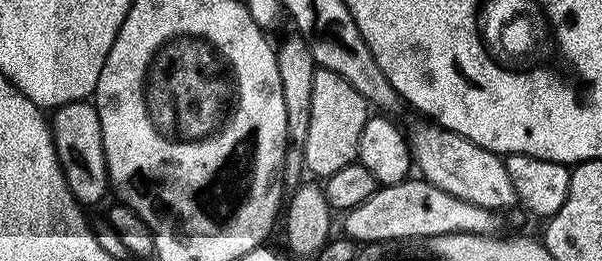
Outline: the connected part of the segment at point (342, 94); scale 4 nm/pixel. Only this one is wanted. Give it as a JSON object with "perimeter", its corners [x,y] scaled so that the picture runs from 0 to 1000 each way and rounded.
{"perimeter":[[[523,264],[518,307],[518,421],[512,460],[508,540],[508,648],[528,690],[548,682],[595,598],[598,506],[611,448],[611,395],[571,291],[558,291],[550,268]]]}

